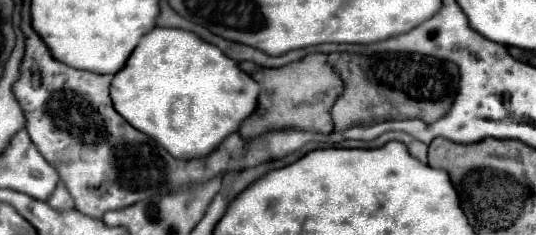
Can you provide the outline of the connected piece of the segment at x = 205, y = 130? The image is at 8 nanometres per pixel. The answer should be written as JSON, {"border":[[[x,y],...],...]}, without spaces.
{"border":[[[155,27],[151,33],[143,35],[143,41],[139,41],[135,47],[135,53],[131,53],[127,65],[111,83],[111,101],[117,113],[121,113],[135,129],[155,139],[163,149],[167,149],[167,153],[185,161],[207,157],[231,133],[237,133],[239,125],[255,111],[257,97],[259,83],[243,73],[237,61],[191,31],[167,27]]]}

